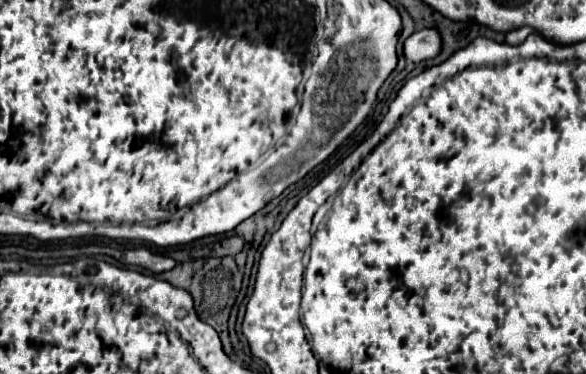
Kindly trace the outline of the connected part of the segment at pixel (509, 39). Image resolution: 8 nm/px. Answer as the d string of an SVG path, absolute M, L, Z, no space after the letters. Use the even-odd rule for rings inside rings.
M523 26L523 28L517 28L517 30L507 32L507 34L505 34L505 42L517 46L517 44L521 44L529 34L533 34L533 30L531 30L529 26Z

